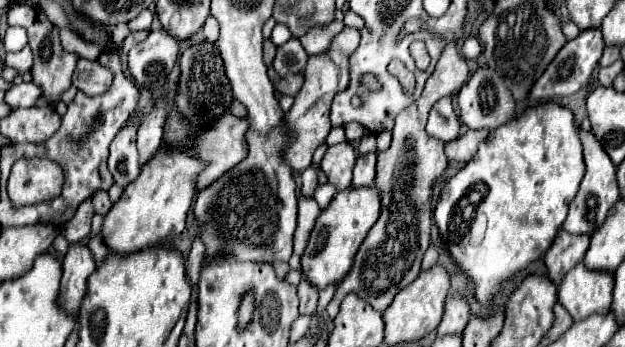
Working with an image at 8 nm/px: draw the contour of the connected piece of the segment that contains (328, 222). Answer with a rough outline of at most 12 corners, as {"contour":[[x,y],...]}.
{"contour":[[375,187],[339,191],[317,217],[303,273],[323,289],[351,269],[379,217]]}

